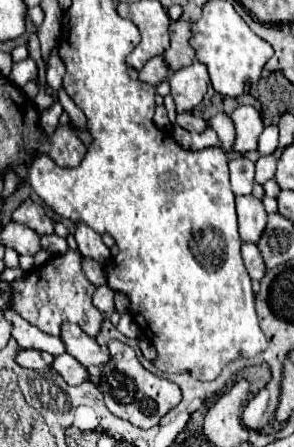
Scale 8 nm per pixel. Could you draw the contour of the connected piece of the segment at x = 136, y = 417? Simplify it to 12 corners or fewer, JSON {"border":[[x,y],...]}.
{"border":[[110,340],[98,388],[114,416],[152,428],[182,400]]}

